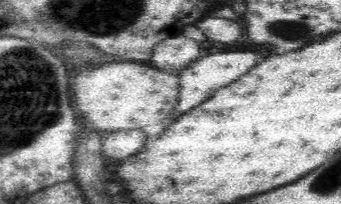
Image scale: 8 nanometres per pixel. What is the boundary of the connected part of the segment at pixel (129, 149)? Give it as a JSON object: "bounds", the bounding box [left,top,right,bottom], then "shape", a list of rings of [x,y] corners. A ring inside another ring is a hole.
{"bounds":[102,129,146,158],"shape":[[[143,129],[117,130],[102,135],[103,156],[110,158],[126,158],[142,150],[146,133]]]}

